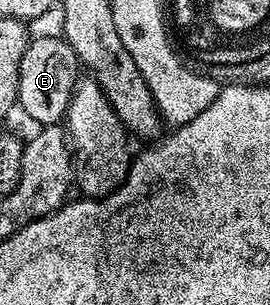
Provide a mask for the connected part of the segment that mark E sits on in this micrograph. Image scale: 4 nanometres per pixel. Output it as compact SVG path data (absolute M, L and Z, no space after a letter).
M65 37L33 39L20 60L17 109L19 111L22 109L32 121L38 122L39 127L59 125L63 121L70 103L70 91L73 90L76 75L79 73L77 70L80 70L78 57L73 48L66 43Z

